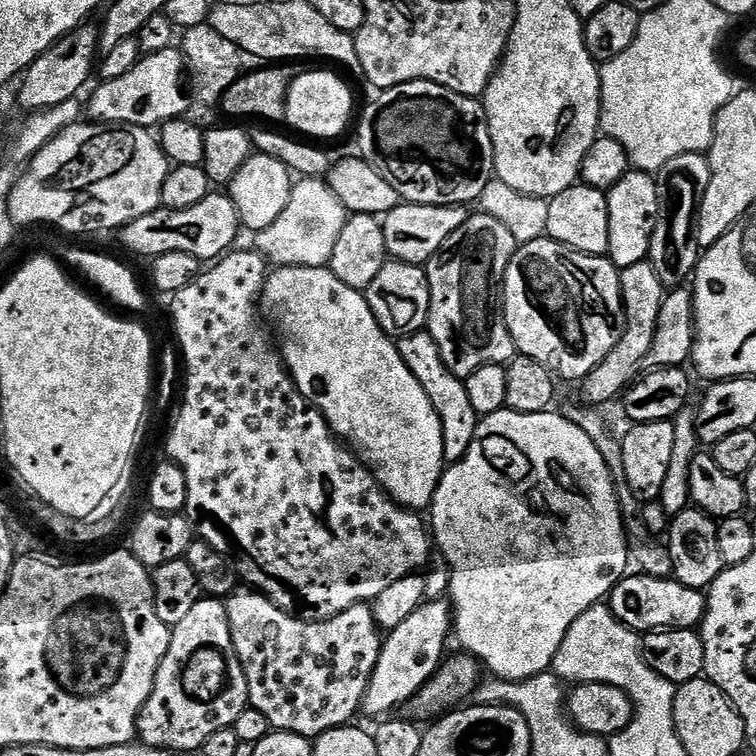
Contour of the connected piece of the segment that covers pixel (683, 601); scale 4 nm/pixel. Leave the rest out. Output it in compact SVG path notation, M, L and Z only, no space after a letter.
M636 572L615 585L608 599L615 617L639 634L665 631L669 628L696 628L704 618L707 597L697 588L686 587L672 578L654 578Z

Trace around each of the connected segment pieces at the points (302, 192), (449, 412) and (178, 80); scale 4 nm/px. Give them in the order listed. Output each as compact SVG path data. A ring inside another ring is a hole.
M297 179L292 185L286 210L274 218L269 228L255 233L255 251L261 252L264 259L273 265L286 268L322 268L331 265L338 234L342 234L342 226L346 226L349 215L338 194L334 194L323 179Z
M428 331L415 332L412 336L399 337L398 347L406 366L410 366L410 370L414 374L414 378L418 378L422 390L426 390L426 394L442 422L445 461L455 462L460 460L466 454L466 450L470 450L470 442L474 442L474 434L478 423L474 406L470 406L470 398L466 394L464 380L454 375L444 365L438 346Z
M173 46L161 52L147 53L122 78L114 78L97 83L96 93L86 100L86 112L93 121L113 126L155 129L168 120L178 120L185 115L188 100L180 87L186 84L186 65L184 53Z

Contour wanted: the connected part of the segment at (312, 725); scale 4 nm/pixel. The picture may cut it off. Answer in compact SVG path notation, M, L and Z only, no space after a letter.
M238 586L232 591L232 595L227 597L228 605L228 621L230 622L230 634L234 642L234 650L240 659L242 670L246 674L246 682L248 683L248 702L251 707L256 708L262 714L266 714L266 718L272 724L273 729L278 732L293 732L294 734L302 734L309 738L315 738L329 732L335 728L343 728L361 711L364 695L368 689L372 675L374 674L374 666L380 657L382 647L382 629L376 622L376 618L372 613L368 604L355 604L350 606L350 610L346 610L342 614L338 614L329 620L300 620L297 616L291 616L289 612L284 612L278 605L272 603L268 596L264 596L261 592L257 592L251 586Z

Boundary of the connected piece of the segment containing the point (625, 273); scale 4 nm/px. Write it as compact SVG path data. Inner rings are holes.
M651 262L626 266L620 273L620 289L624 299L626 327L624 337L608 357L591 374L584 377L582 387L589 405L603 406L612 399L623 397L626 389L641 375L659 327L660 311L664 306L666 289ZM640 367L642 369L640 369Z

